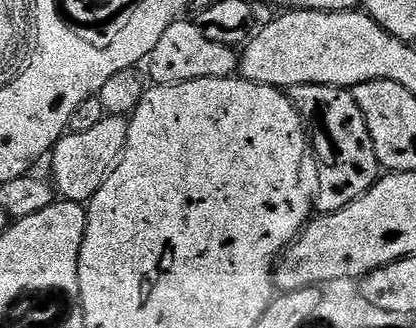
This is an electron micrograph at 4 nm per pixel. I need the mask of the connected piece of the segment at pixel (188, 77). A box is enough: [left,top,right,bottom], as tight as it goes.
[147,22,239,87]

